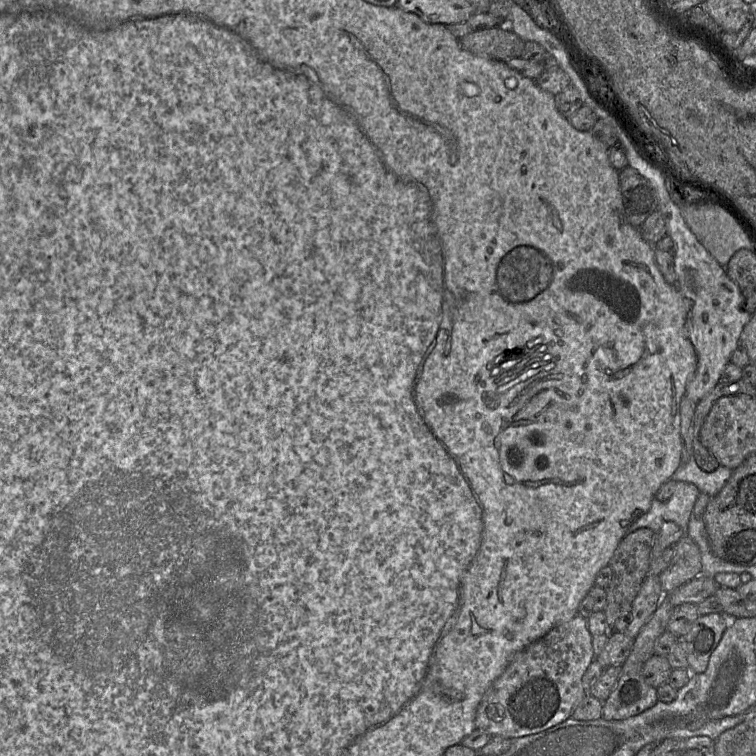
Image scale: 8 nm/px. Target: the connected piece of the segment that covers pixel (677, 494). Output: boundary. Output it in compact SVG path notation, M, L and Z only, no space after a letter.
M677 482L670 499L660 502L654 498L648 512L630 526L628 534L639 528L649 528L656 534L665 522L674 522L687 535L689 519L699 494L694 484Z

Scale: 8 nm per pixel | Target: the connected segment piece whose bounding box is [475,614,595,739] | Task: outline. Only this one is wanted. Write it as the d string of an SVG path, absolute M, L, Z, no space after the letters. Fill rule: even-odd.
M577 614L518 652L480 702L476 728L494 736L519 738L542 732L571 718L585 698L582 678L595 659L587 619Z

